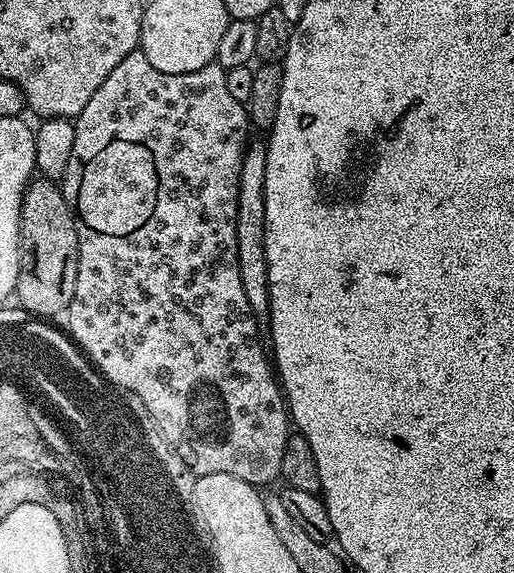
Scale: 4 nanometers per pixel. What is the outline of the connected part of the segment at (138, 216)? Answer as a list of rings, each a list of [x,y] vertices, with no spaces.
[[[142,50],[133,51],[124,57],[124,61],[120,61],[120,65],[116,65],[116,69],[112,69],[112,73],[108,73],[108,81],[96,89],[96,94],[89,99],[88,105],[84,105],[82,112],[73,120],[73,125],[76,162],[68,165],[64,180],[66,199],[74,208],[78,230],[76,293],[72,293],[68,312],[71,340],[107,383],[120,391],[136,393],[140,401],[144,401],[144,409],[148,409],[164,437],[196,476],[228,473],[252,485],[277,480],[282,473],[280,461],[284,457],[286,438],[292,433],[292,424],[263,336],[262,339],[258,336],[260,324],[254,318],[248,297],[244,297],[244,284],[240,282],[236,257],[236,201],[240,165],[248,142],[246,130],[251,130],[252,124],[244,104],[228,93],[226,68],[213,62],[204,65],[204,69],[196,69],[196,73],[160,73],[160,69],[156,69],[156,65],[144,57]]]

